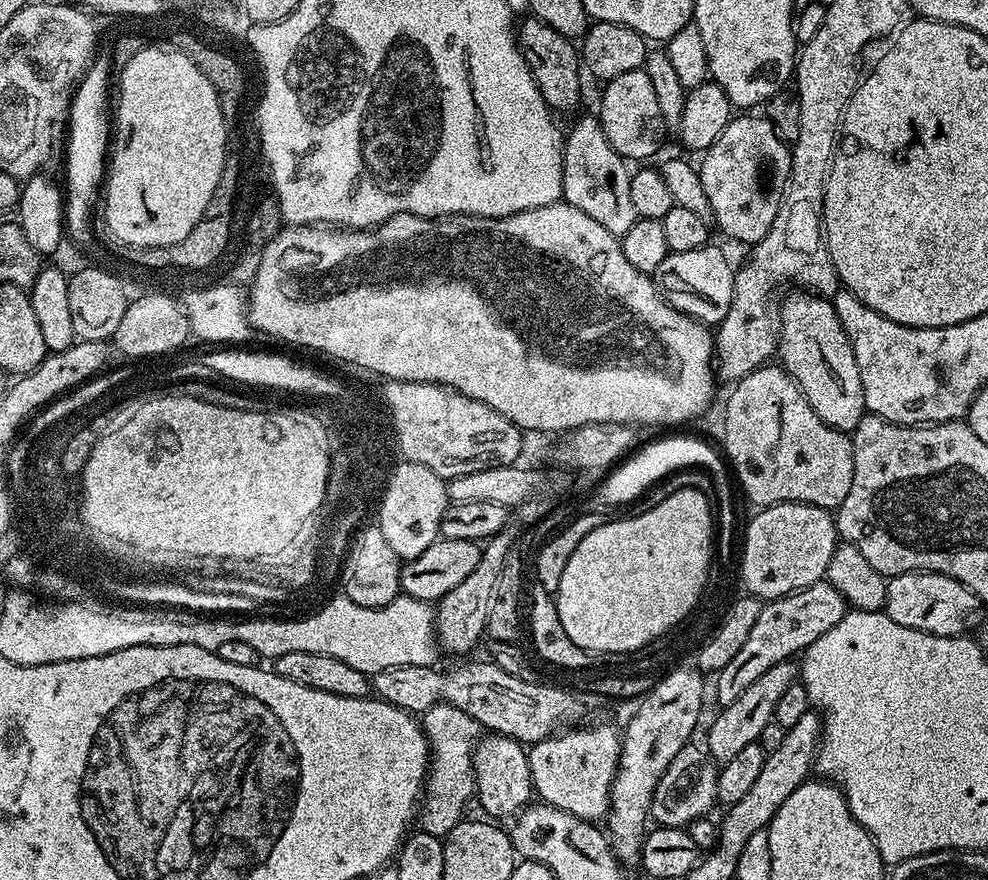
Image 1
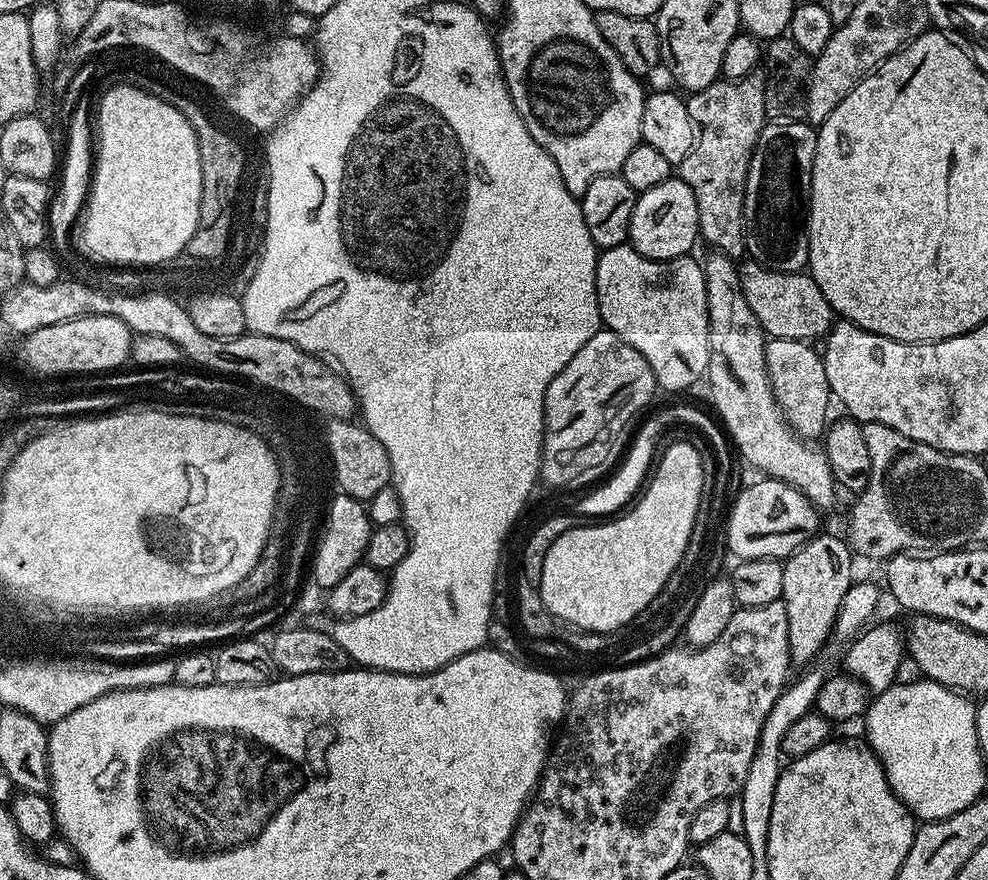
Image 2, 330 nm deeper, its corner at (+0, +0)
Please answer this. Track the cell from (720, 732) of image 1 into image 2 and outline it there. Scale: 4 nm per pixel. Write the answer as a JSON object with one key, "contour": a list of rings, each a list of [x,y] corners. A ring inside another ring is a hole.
{"contour":[[[817,534],[783,561],[782,590],[786,606],[786,622],[790,626],[790,650],[797,665],[807,665],[824,648],[833,635],[839,608],[846,592],[854,583],[854,553],[843,539]]]}

